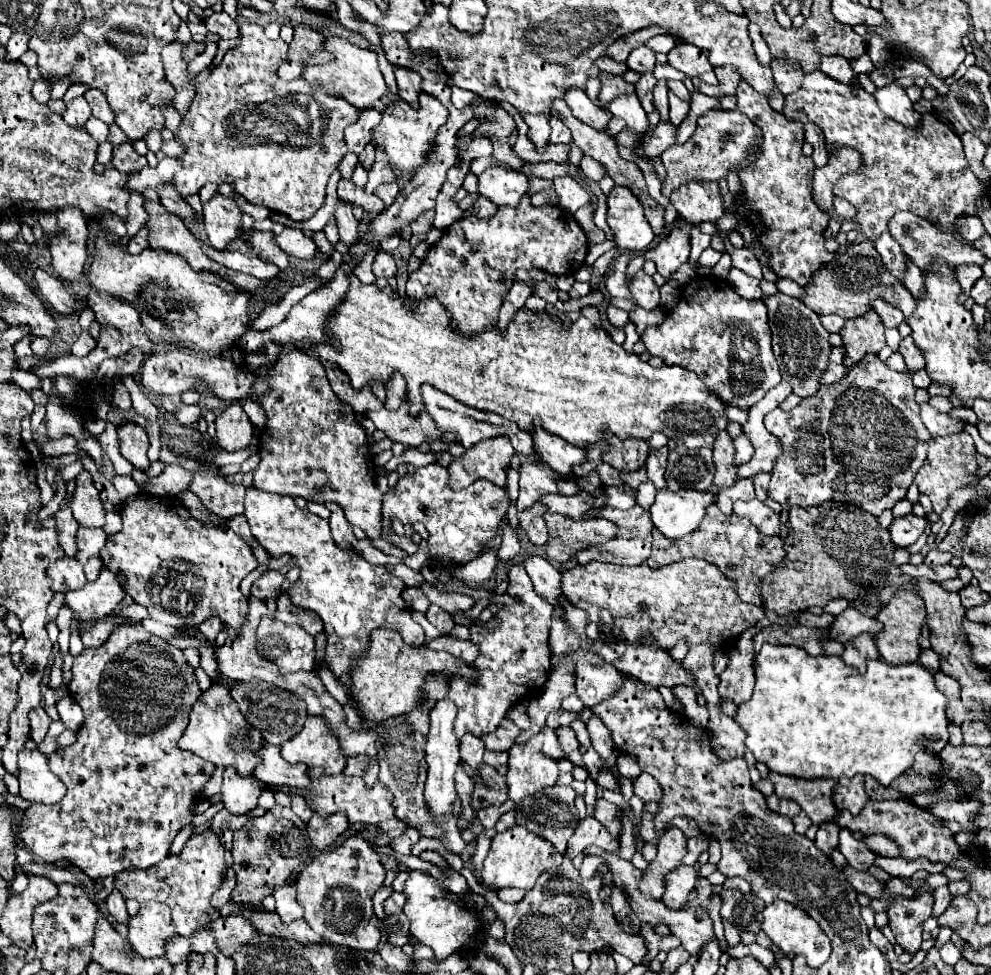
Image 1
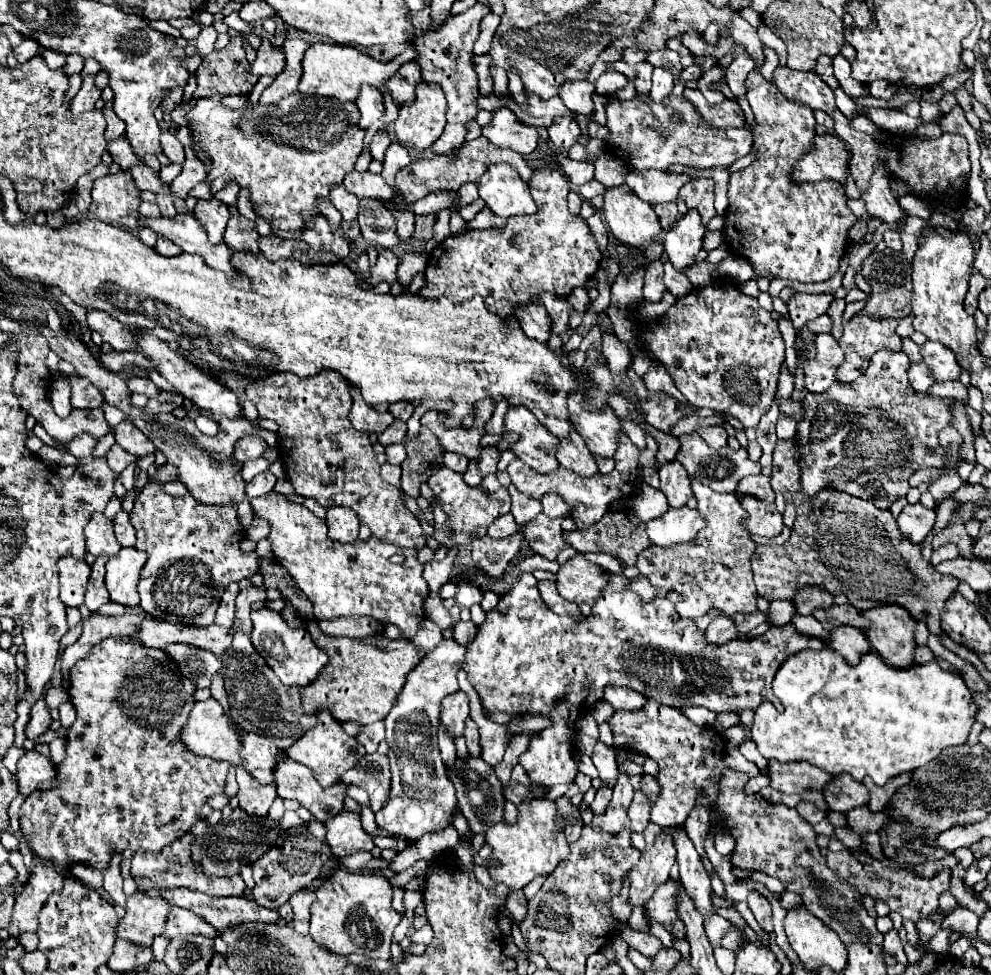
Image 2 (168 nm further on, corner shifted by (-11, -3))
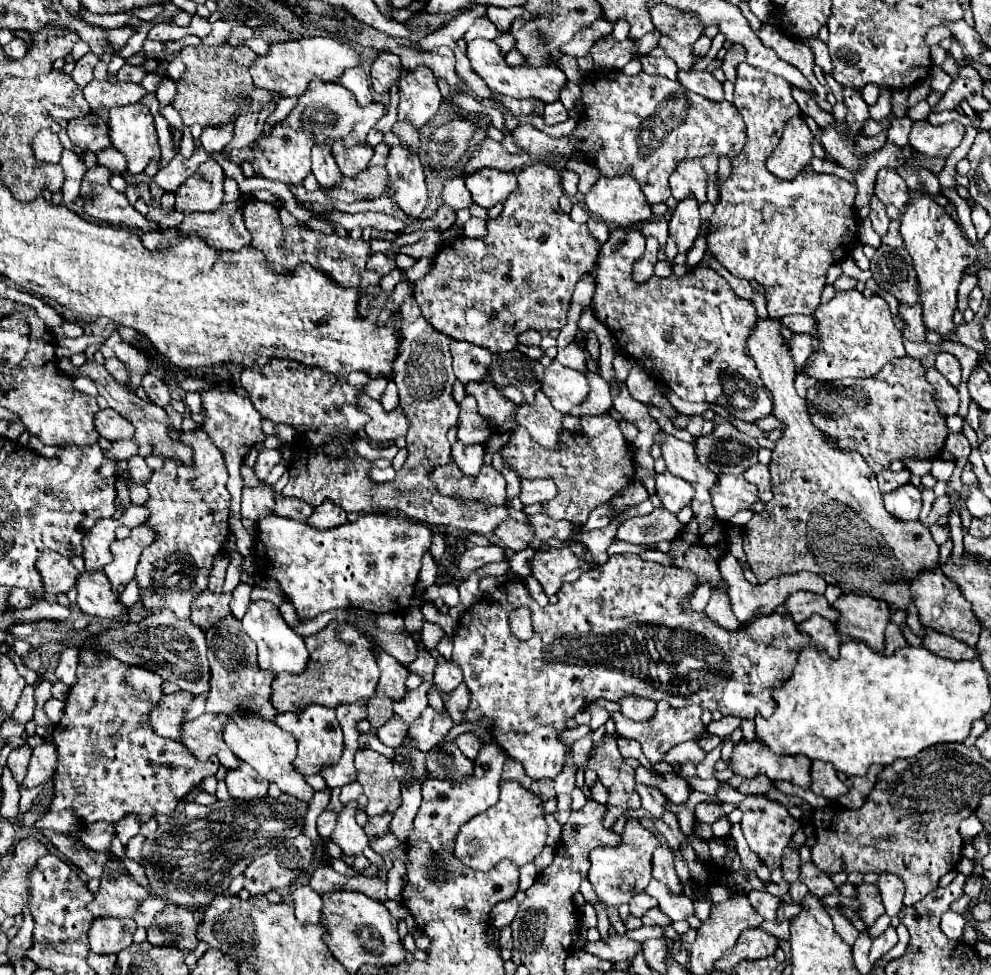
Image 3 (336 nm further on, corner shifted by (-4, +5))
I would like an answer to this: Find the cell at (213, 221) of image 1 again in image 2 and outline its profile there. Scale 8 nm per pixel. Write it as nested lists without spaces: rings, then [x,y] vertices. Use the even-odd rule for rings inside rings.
[[[216,198],[198,200],[198,204],[194,208],[194,214],[204,224],[210,242],[220,244],[220,238],[224,238],[224,226],[228,224],[228,218],[230,218],[228,204],[220,202]]]

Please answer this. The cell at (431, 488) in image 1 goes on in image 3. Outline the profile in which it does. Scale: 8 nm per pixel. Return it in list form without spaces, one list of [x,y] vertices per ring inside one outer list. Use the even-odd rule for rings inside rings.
[[[455,462],[435,468],[429,476],[443,496],[455,496],[461,502],[479,500],[483,506],[505,504],[505,478],[493,466],[483,464],[481,472],[473,478],[461,474]]]

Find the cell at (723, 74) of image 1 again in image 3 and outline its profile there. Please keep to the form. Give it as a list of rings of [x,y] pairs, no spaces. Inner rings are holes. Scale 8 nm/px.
[[[733,44],[733,46],[727,50],[725,58],[723,58],[723,72],[725,72],[727,80],[735,82],[735,76],[737,76],[737,70],[735,70],[735,68],[737,68],[737,64],[743,62],[743,60],[745,60],[745,48],[739,46],[739,44]]]

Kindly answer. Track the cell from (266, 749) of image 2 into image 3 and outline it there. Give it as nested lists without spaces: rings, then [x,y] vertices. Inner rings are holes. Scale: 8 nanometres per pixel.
[[[201,714],[181,726],[181,744],[199,760],[217,756],[225,768],[235,768],[239,758],[223,742],[223,726],[227,722],[229,718],[225,714]]]

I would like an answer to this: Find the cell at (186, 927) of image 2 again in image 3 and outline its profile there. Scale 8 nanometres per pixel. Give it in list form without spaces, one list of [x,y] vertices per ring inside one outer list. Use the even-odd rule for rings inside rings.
[[[149,896],[149,898],[145,898],[145,902],[141,902],[141,906],[139,906],[139,910],[137,910],[137,914],[135,914],[133,920],[141,928],[149,928],[151,922],[153,922],[153,918],[155,918],[155,914],[159,914],[163,910],[163,906],[165,906],[163,900]]]

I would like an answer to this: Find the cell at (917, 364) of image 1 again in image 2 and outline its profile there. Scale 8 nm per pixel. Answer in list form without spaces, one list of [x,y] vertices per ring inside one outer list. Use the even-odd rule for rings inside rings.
[[[940,342],[922,344],[922,360],[924,360],[924,364],[928,364],[930,376],[936,382],[958,380],[958,376],[960,376],[960,366],[956,362],[956,356],[952,354],[950,348],[942,346]]]

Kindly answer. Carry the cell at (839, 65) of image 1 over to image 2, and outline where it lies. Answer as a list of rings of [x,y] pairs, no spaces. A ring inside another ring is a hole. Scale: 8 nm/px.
[[[820,56],[820,58],[818,58],[818,66],[814,68],[814,72],[820,74],[820,78],[822,78],[824,82],[828,82],[830,88],[836,90],[836,88],[840,88],[840,84],[838,84],[832,68],[834,68],[834,66],[832,66],[832,58],[830,58],[830,56]]]

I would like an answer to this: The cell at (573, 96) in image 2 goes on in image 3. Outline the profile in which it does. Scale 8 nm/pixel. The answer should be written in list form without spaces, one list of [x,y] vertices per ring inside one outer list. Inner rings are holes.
[[[473,40],[467,42],[467,58],[471,62],[471,68],[475,74],[479,74],[487,86],[493,92],[499,92],[503,96],[511,96],[511,98],[535,98],[541,102],[555,102],[559,100],[559,90],[563,88],[567,76],[557,68],[557,66],[509,66],[505,62],[505,56],[501,54],[501,48],[493,42],[493,40]]]

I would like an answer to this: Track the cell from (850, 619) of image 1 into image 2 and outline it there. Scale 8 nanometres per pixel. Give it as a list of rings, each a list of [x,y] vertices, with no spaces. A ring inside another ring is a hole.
[[[850,604],[832,606],[830,610],[816,610],[814,618],[820,620],[830,630],[834,630],[834,628],[838,628],[842,624],[844,626],[856,626],[856,628],[862,628],[862,630],[868,628],[868,620],[856,608],[852,608]]]

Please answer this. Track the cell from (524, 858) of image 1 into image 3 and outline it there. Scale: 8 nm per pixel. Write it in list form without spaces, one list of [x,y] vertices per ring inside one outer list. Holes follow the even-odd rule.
[[[501,780],[501,794],[495,806],[473,816],[459,832],[455,842],[455,856],[469,868],[491,870],[501,858],[509,858],[523,866],[533,862],[545,846],[547,824],[543,816],[543,800],[515,780]]]

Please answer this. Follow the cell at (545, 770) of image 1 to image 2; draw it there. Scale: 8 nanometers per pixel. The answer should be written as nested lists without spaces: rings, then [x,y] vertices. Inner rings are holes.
[[[522,574],[510,588],[506,596],[500,598],[498,606],[488,612],[486,622],[478,628],[474,642],[468,644],[468,654],[464,662],[464,672],[470,684],[476,688],[484,710],[488,712],[506,712],[506,714],[542,714],[550,716],[552,712],[552,730],[542,730],[534,740],[530,740],[530,752],[520,756],[520,764],[524,766],[528,778],[534,784],[556,786],[556,784],[572,784],[578,770],[572,758],[574,754],[574,722],[586,710],[586,704],[596,704],[602,700],[602,692],[606,686],[628,686],[644,694],[646,698],[654,698],[656,702],[682,708],[682,706],[704,706],[712,712],[740,712],[742,708],[756,710],[764,700],[770,700],[778,710],[782,710],[780,700],[772,692],[772,680],[780,662],[784,662],[790,654],[800,652],[804,648],[824,648],[822,640],[804,636],[796,632],[792,624],[772,626],[762,636],[752,640],[734,640],[724,646],[712,646],[706,642],[704,634],[698,632],[694,620],[684,620],[676,614],[674,604],[668,598],[654,598],[644,604],[638,600],[634,592],[626,588],[628,578],[612,574],[610,586],[602,590],[602,596],[592,606],[592,616],[585,617],[583,622],[574,622],[568,615],[554,614],[546,602],[540,598],[538,580],[534,574]]]

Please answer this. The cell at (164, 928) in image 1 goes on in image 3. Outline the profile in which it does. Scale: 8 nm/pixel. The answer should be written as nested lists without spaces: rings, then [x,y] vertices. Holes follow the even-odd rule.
[[[115,856],[105,864],[99,880],[101,884],[93,894],[93,902],[89,902],[89,912],[93,912],[97,918],[133,918],[137,912],[137,902],[149,896],[149,892],[121,868],[121,860]]]

